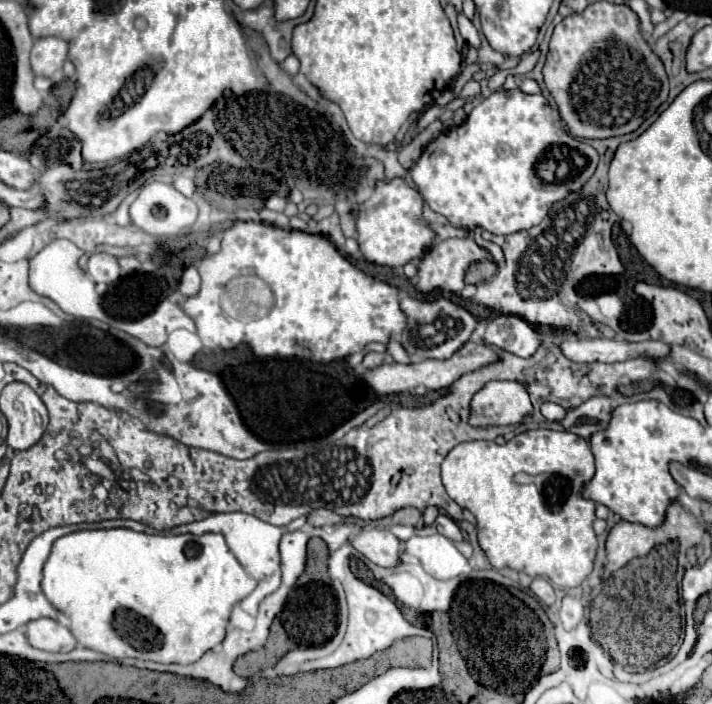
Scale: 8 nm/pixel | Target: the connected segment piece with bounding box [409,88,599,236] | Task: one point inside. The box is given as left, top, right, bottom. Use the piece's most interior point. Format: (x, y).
(481, 174)

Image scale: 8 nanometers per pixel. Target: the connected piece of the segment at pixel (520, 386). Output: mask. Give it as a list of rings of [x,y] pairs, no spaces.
[[[491,380],[471,398],[469,424],[473,428],[511,426],[533,414],[533,404],[523,382]]]

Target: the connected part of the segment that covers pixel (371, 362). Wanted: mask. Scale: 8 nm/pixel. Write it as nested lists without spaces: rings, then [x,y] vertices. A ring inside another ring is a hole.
[[[367,352],[363,358],[365,368],[375,368],[379,364],[389,364],[389,362],[393,362],[393,358],[387,352]]]

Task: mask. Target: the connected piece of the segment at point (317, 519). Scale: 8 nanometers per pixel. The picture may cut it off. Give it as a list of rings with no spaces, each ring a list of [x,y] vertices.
[[[321,508],[321,510],[311,512],[309,518],[307,518],[307,522],[313,524],[313,526],[325,526],[325,524],[341,524],[341,522],[345,522],[345,518],[337,516],[335,512],[331,512],[327,508]]]

